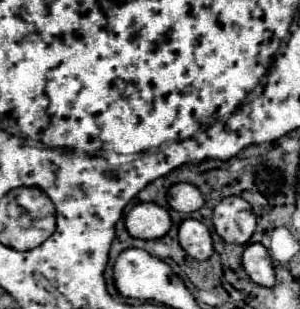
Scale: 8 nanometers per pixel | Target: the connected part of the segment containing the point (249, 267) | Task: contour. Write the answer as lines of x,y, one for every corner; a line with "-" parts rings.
250,244
242,256
244,270
260,286
274,286
274,264
262,244

